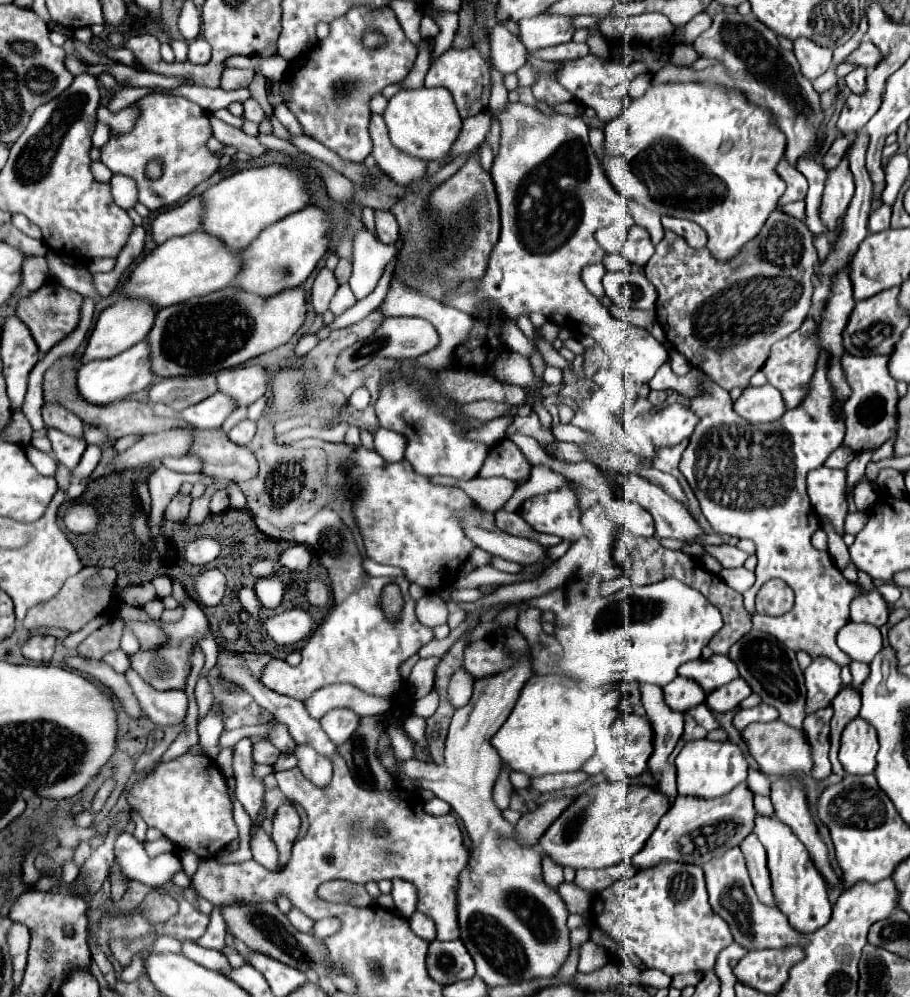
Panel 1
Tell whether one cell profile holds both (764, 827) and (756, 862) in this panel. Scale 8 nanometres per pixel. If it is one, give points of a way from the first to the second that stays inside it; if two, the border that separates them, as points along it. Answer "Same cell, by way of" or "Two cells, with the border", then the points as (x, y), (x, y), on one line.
Two cells, with the border (754, 833), (758, 836), (759, 842), (765, 847), (767, 866), (771, 879), (771, 890), (774, 896), (774, 906)

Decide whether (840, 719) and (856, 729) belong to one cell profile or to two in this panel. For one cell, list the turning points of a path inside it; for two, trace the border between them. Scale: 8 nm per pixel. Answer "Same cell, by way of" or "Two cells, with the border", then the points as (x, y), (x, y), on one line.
Two cells, with the border (846, 775), (838, 757), (841, 736), (845, 726), (859, 715)

